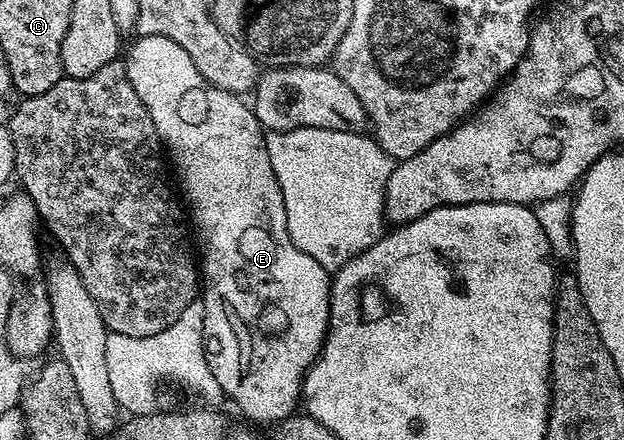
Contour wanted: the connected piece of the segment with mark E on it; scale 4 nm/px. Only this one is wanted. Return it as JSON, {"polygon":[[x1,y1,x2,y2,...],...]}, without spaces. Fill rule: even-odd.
{"polygon":[[163,35,138,36,137,42,124,54,125,70,127,77,131,79,131,85,143,99,143,107,151,115,151,123,155,123,157,136,161,138,166,156,170,164,177,169,181,176,180,192,185,192,184,200,187,202,187,213,191,218,191,225,195,234,197,247,199,250,199,261,201,264,201,283,203,289,203,300,205,303,205,318,203,319,203,335,205,336,205,358,207,363,213,367,213,374,219,383,222,391,227,391,227,397,234,401,245,413,265,413,269,423,281,421,284,417,294,416,296,407,299,405,299,398,303,393,303,382,306,373,309,372,310,365,317,360,321,354,321,346,325,343,325,331,329,328,329,291,331,288,330,270,324,269,311,255,303,255,295,243,291,243,289,232,287,231,287,211,285,210,285,200,283,191,275,179,275,171,271,167,271,159,267,155,265,146,266,130,257,119,256,113,248,104,245,105,240,96,235,93,228,93,219,87,215,87,203,75,199,75,199,67,191,63,191,55,175,43,175,39,167,39]]}

